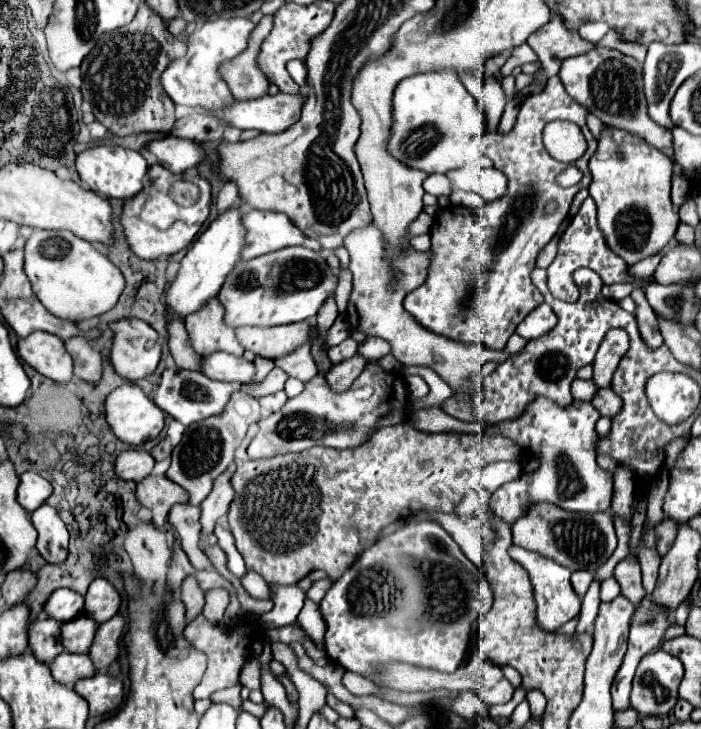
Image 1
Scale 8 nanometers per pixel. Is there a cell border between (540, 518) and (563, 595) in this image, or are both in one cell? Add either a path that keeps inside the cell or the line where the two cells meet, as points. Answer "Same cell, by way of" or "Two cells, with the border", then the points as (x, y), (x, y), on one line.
Two cells, with the border (513, 544), (528, 549), (528, 551), (541, 553), (544, 557), (548, 557), (548, 559), (567, 567), (573, 572)

